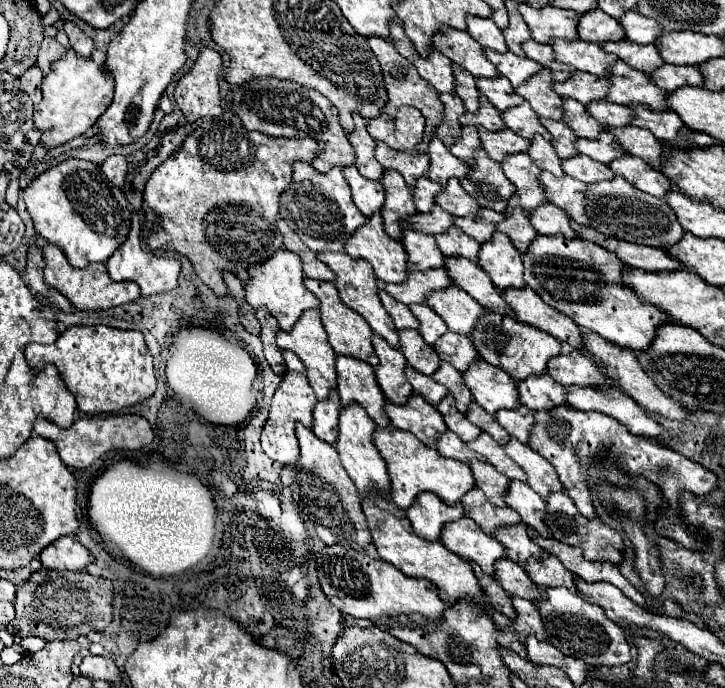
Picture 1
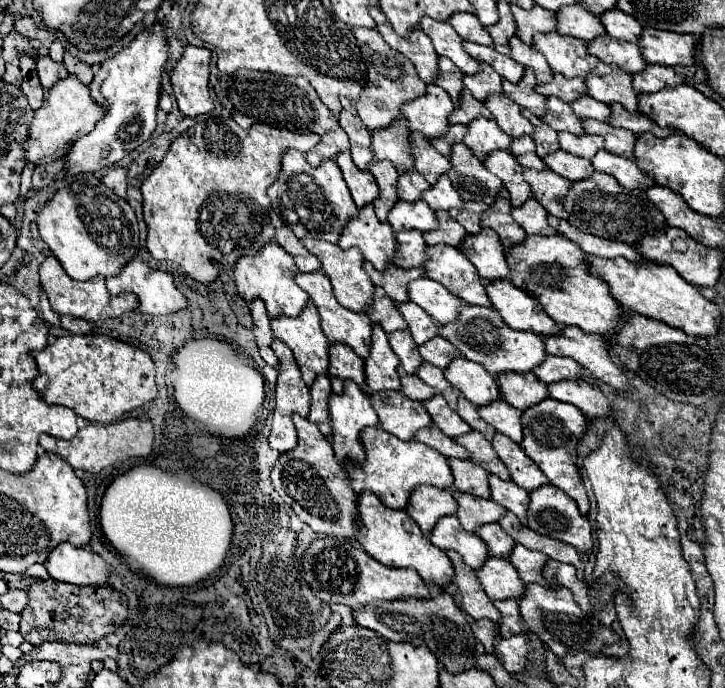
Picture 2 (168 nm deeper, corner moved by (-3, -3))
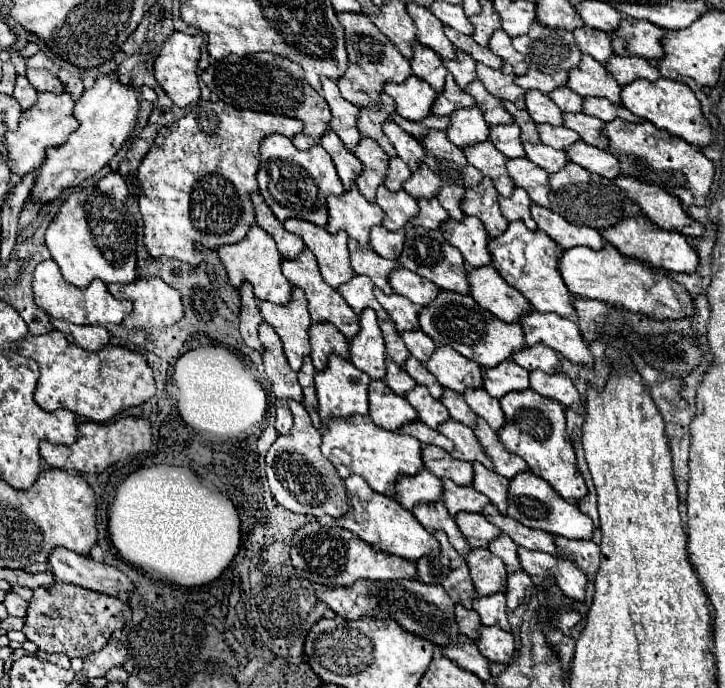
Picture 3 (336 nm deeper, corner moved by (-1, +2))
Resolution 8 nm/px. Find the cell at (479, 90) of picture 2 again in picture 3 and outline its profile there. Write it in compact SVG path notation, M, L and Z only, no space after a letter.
M455 50L455 58L453 60L443 60L445 68L453 74L457 86L467 86L471 80L475 80L475 60L469 58L469 54Z

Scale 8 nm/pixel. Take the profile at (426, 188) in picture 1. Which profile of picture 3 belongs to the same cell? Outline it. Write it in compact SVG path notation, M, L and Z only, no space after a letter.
M389 158L389 170L385 176L385 186L389 190L401 190L401 184L411 178L411 170L401 162L401 158Z

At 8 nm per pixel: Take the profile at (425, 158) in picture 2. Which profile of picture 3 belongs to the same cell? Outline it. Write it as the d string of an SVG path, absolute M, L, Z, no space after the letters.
M393 120L383 122L383 132L387 134L393 148L397 150L397 156L409 166L411 172L415 172L423 160L423 154L425 154L421 142L417 138L413 138L411 134L407 134L405 130L401 130Z

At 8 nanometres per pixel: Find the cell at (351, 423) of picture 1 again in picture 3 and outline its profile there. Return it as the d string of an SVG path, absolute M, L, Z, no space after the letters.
M329 354L327 368L317 372L315 376L315 388L317 388L317 398L319 398L319 414L321 420L327 422L327 418L337 416L337 418L347 418L353 414L367 416L367 386L369 378L365 372L355 368L347 358L339 358L337 354Z

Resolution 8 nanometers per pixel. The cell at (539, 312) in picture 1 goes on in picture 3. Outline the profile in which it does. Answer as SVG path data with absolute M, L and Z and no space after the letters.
M491 264L473 268L467 272L469 294L479 302L479 306L503 322L517 322L519 316L531 310L523 294L517 294L495 270Z

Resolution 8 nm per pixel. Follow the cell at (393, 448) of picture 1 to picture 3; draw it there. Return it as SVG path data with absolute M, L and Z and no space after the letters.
M351 416L351 418L329 418L327 424L321 426L323 444L321 452L331 460L331 464L337 468L341 478L347 478L351 474L363 476L367 484L377 490L379 494L393 496L395 480L401 474L417 474L423 468L421 462L421 444L413 436L403 436L395 432L387 432L371 422L369 416Z

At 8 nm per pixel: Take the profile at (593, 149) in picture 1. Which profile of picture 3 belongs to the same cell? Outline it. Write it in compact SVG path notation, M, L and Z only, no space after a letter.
M537 124L537 132L539 132L539 140L551 148L557 150L565 150L567 146L571 146L573 142L577 142L577 132L565 128L565 126L549 126L549 124Z

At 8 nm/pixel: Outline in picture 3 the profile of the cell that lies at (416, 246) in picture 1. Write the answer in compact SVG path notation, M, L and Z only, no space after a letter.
M373 226L373 228L371 228L371 236L369 236L369 246L371 246L381 258L395 260L397 254L401 254L403 238L405 238L405 230L389 232L389 230L385 230L383 226Z

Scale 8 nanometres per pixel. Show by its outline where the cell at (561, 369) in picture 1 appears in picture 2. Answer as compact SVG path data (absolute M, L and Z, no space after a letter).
M549 355L539 367L535 367L533 373L539 379L543 379L545 383L555 383L555 381L563 381L563 379L581 379L583 367L575 359Z

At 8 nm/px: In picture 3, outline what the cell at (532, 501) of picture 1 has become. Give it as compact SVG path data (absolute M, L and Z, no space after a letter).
M473 462L473 488L481 494L485 494L503 514L507 506L507 492L509 492L509 480L501 474L485 468L479 462Z

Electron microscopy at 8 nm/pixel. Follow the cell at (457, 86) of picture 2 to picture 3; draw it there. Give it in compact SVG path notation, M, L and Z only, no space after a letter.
M413 42L413 58L409 60L409 64L411 64L411 72L417 78L421 78L429 86L433 86L435 92L441 92L441 86L445 84L447 70L445 70L439 54L433 54L419 42Z

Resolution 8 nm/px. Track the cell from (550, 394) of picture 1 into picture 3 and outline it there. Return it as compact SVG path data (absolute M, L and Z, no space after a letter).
M505 360L493 368L483 368L481 372L483 372L483 390L493 398L501 398L507 392L529 388L527 370L517 366L513 360Z

